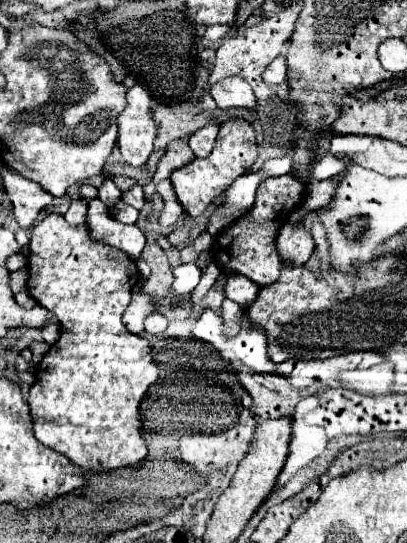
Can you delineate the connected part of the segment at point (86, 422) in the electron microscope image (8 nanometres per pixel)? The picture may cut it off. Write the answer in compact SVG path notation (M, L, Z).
M48 214L32 228L28 258L28 292L52 314L62 328L60 338L44 354L36 368L36 382L30 388L28 406L34 420L34 436L44 446L68 456L74 464L88 472L106 472L122 466L134 466L146 458L146 442L142 438L140 402L146 390L160 380L160 368L152 358L150 342L130 334L122 324L122 314L132 302L132 288L138 278L136 264L128 254L102 246L88 238L88 226L70 226L64 216Z

